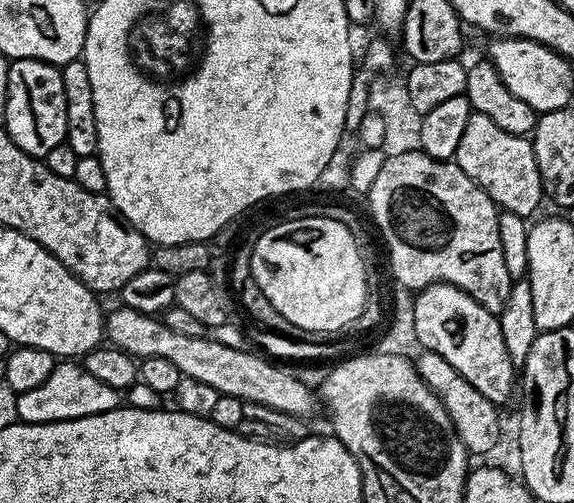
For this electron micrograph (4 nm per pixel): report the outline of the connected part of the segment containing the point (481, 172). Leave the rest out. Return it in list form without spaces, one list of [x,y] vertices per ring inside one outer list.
[[[476,112],[470,113],[467,128],[463,128],[463,137],[459,139],[455,161],[459,169],[467,172],[471,181],[483,192],[487,192],[489,199],[504,212],[515,212],[519,217],[528,219],[529,214],[535,213],[537,205],[543,202],[539,164],[535,164],[532,141],[524,134],[503,132],[503,128],[499,128],[495,120],[487,120],[487,116]]]

